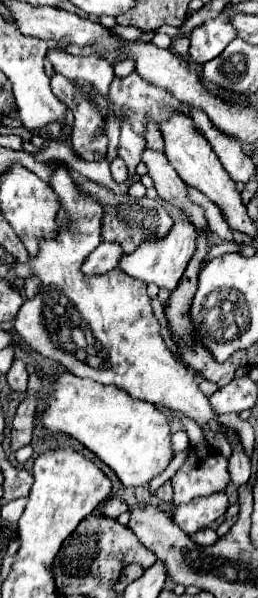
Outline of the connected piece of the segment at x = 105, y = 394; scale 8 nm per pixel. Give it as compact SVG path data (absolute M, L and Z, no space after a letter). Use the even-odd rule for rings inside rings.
M72 373L60 375L54 383L52 397L42 413L42 423L52 431L72 435L96 453L118 475L124 487L148 485L164 473L174 457L170 421L160 409L130 397L126 391L116 391L112 385L100 385Z

